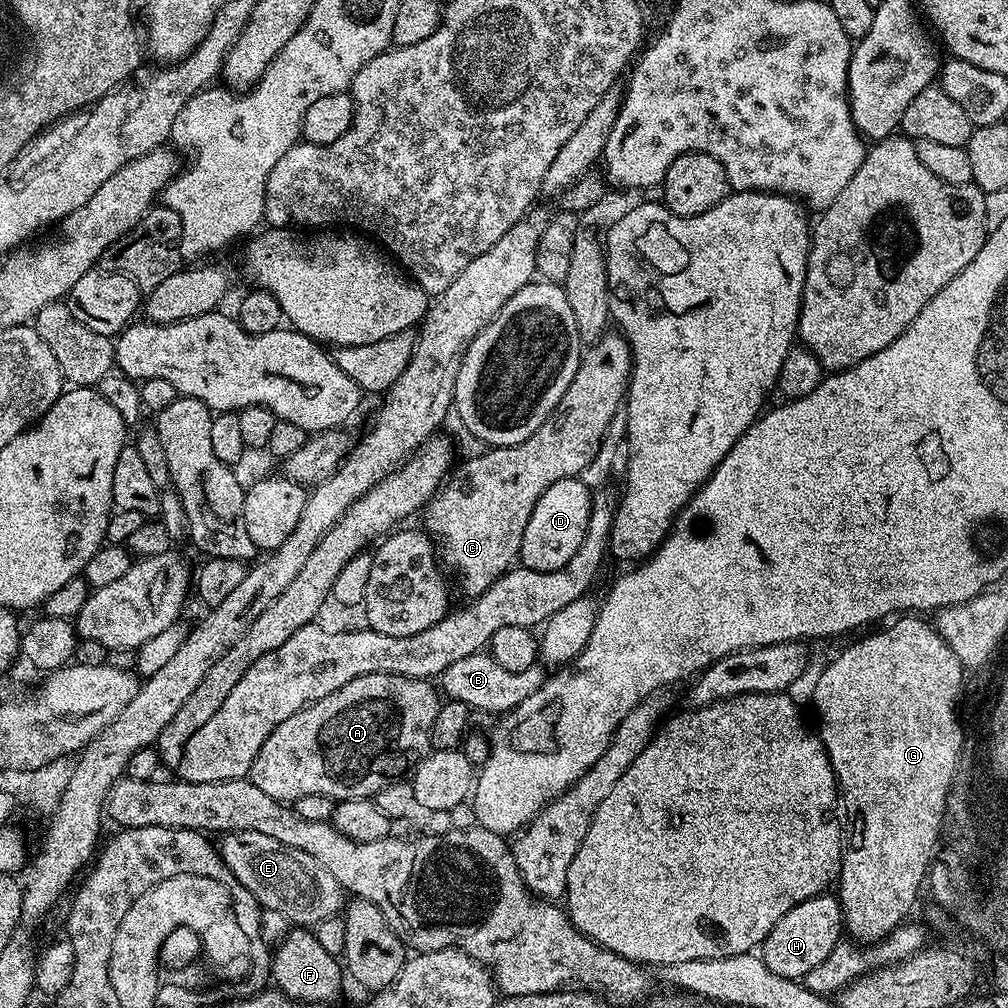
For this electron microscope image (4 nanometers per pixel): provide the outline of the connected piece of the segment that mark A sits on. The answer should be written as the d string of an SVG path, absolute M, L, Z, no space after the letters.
M362 674L362 678L354 678L352 682L346 682L344 686L334 690L334 694L326 694L326 698L318 698L318 702L307 704L305 708L298 710L298 714L290 714L290 718L286 718L286 722L276 727L270 734L270 738L266 738L266 742L262 744L262 750L258 750L258 758L254 758L254 766L250 766L247 779L252 780L254 786L258 786L258 790L266 790L266 794L270 794L275 800L285 802L294 802L302 798L302 794L322 794L337 802L367 800L375 797L376 792L386 785L405 779L406 774L411 773L416 765L428 755L433 747L431 734L434 718L438 714L441 703L442 696L437 685L428 680L415 680L398 674Z

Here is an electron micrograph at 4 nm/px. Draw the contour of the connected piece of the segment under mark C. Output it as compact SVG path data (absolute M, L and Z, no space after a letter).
M605 334L598 342L587 345L570 386L566 386L566 394L562 394L558 406L546 418L546 422L542 422L542 426L538 426L538 430L534 430L526 442L509 448L489 447L482 458L457 463L423 509L423 527L438 545L438 556L443 567L457 572L456 580L468 598L482 595L502 573L517 563L522 534L530 522L530 514L534 514L538 498L542 498L542 494L546 494L554 482L562 482L571 476L579 477L580 472L598 454L600 441L607 434L611 420L625 403L628 381L632 378L632 347L623 335L612 335Z

